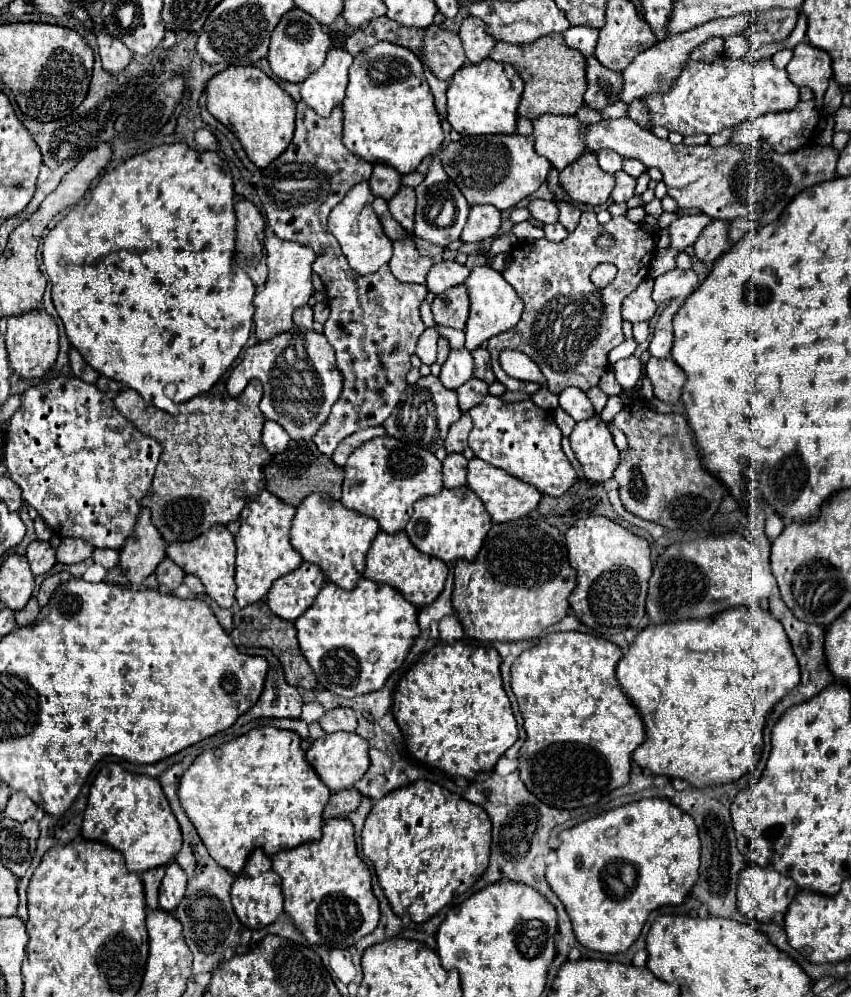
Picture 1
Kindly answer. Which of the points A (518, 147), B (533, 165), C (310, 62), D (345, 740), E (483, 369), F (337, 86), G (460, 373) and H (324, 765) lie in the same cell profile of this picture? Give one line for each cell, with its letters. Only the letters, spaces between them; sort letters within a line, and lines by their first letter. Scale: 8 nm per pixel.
A B
C
D H
E
F
G

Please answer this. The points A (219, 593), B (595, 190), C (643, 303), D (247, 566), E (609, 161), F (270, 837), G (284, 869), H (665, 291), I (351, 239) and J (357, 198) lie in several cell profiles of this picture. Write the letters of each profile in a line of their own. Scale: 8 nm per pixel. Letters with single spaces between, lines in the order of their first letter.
A
B
C
D
E
F
G
H
I J

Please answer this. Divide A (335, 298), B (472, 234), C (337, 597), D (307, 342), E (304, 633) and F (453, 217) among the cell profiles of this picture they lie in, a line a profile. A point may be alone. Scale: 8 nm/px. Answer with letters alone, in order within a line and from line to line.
A
B
C E
D
F

